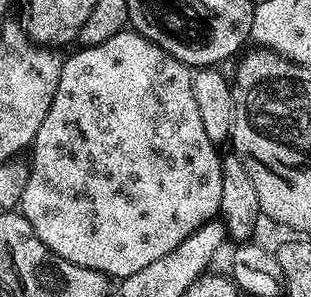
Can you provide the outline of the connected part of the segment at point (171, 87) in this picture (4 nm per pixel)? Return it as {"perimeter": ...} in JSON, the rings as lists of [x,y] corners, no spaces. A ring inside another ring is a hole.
{"perimeter":[[[135,31],[110,35],[106,43],[85,45],[77,50],[73,57],[64,57],[62,79],[58,79],[54,103],[50,103],[50,111],[46,111],[46,119],[42,119],[42,127],[38,127],[38,135],[32,140],[29,179],[18,209],[28,220],[32,236],[46,243],[46,247],[50,247],[54,255],[78,267],[105,273],[109,279],[123,279],[134,275],[134,271],[142,271],[142,267],[154,263],[154,259],[162,259],[166,251],[174,251],[174,247],[178,247],[182,239],[186,239],[194,230],[219,214],[222,203],[222,157],[219,152],[216,154],[217,146],[202,127],[198,103],[194,99],[193,70],[189,66],[174,59],[174,55],[170,55],[162,47],[158,47],[153,41]]]}

